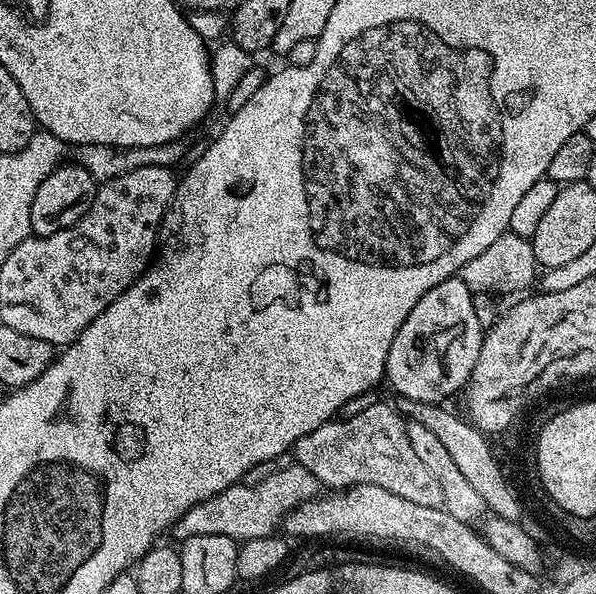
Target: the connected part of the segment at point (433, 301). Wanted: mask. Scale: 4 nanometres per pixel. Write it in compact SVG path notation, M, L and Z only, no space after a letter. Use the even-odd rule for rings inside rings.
M459 275L449 280L438 282L418 302L414 302L414 310L406 314L406 322L398 326L398 334L394 334L394 342L390 342L390 354L386 358L387 383L392 383L394 391L404 400L413 400L419 404L439 405L447 396L452 396L465 387L467 380L478 362L478 354L482 350L485 325L480 323L480 313L476 310L477 297L462 282Z

